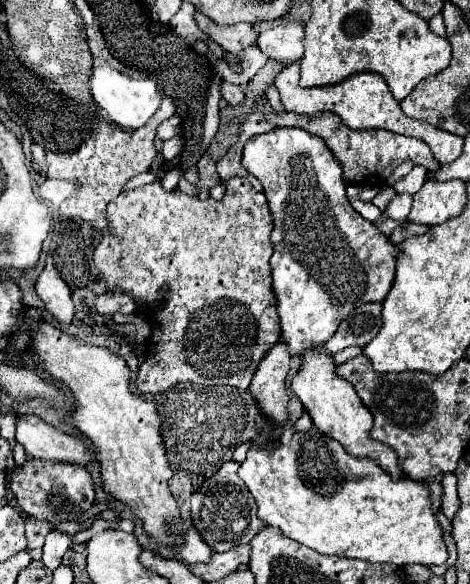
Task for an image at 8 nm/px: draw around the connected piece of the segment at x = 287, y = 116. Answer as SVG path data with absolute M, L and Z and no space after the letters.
M267 106L265 118L273 126L291 126L291 128L295 126L295 128L301 128L301 130L307 130L307 132L319 136L327 144L327 148L335 154L335 158L339 160L345 182L383 186L385 178L391 178L395 166L401 160L414 160L415 165L420 164L431 171L435 171L440 165L423 140L407 138L401 134L391 134L387 130L351 130L333 112L321 112L321 114L311 114L311 116L285 112L283 116L277 116L277 114L273 114L273 108Z

